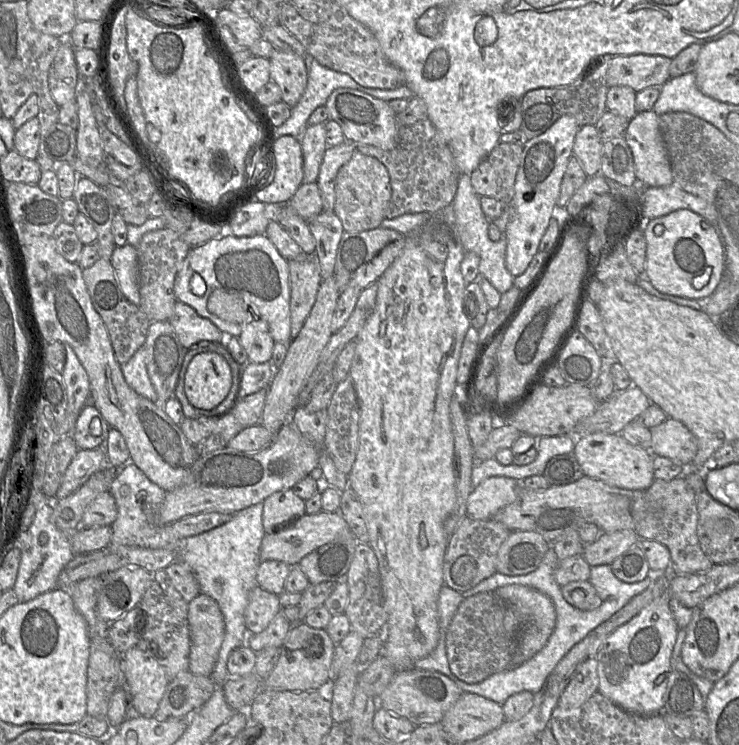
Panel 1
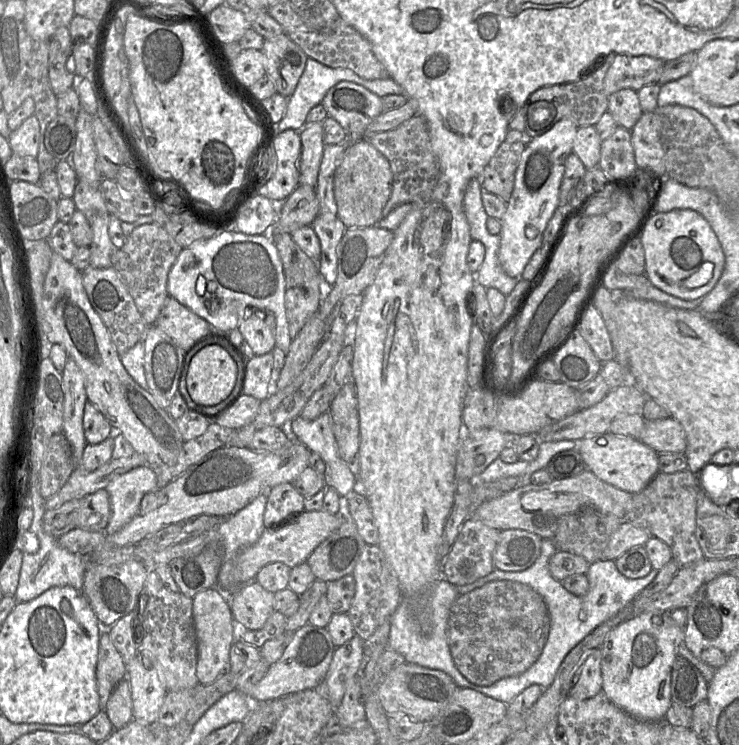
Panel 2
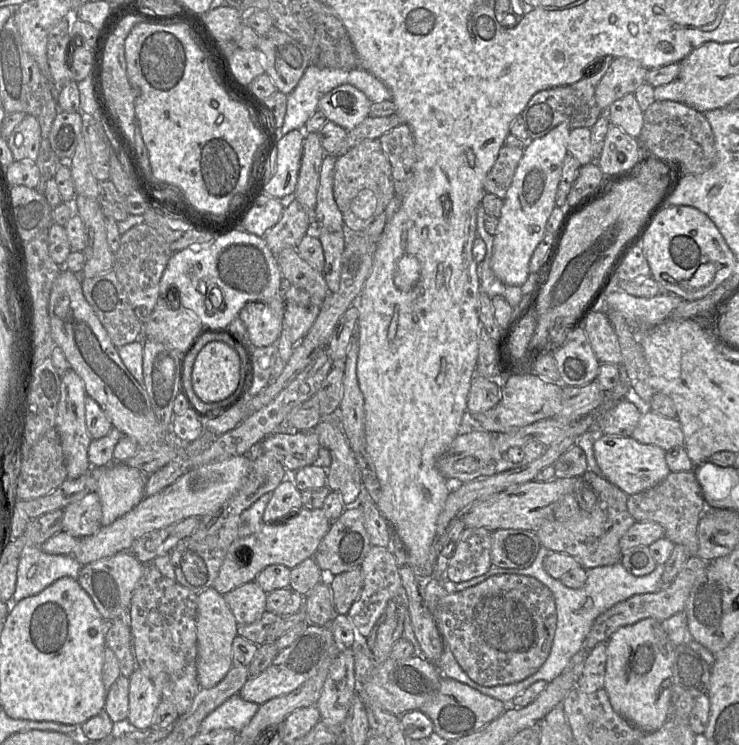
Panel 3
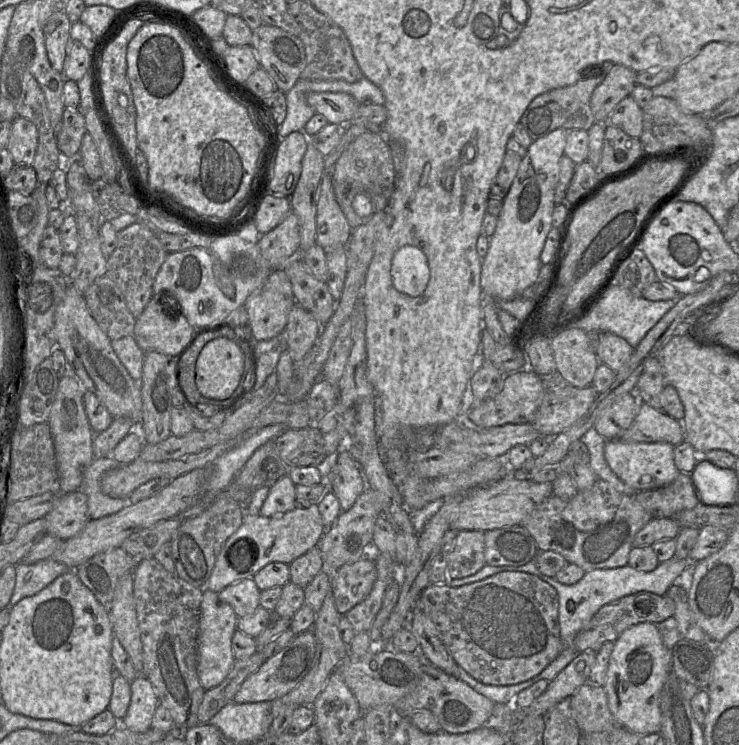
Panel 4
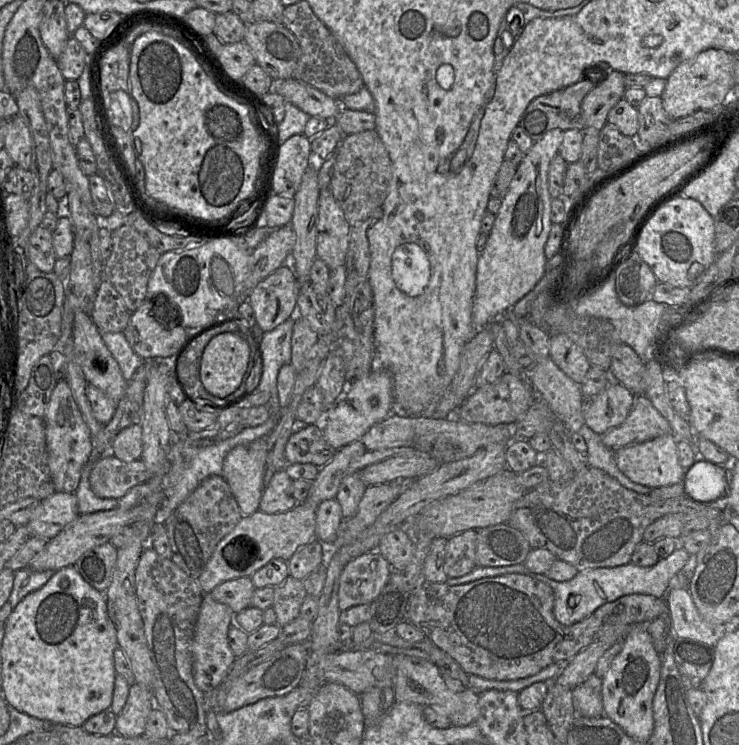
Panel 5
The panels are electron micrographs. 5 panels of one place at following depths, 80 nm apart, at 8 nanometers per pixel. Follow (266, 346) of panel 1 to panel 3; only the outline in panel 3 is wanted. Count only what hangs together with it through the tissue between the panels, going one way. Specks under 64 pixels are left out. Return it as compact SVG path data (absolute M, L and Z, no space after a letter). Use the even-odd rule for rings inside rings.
M283 293L267 301L247 303L238 317L244 323L254 347L275 343L284 328Z

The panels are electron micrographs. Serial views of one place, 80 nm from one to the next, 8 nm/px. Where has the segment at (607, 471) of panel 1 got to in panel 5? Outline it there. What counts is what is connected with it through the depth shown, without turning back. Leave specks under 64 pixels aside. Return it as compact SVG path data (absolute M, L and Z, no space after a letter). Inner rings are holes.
M670 433L650 441L620 448L614 451L616 464L632 482L652 489L683 482L686 469L679 463L677 443L678 439Z

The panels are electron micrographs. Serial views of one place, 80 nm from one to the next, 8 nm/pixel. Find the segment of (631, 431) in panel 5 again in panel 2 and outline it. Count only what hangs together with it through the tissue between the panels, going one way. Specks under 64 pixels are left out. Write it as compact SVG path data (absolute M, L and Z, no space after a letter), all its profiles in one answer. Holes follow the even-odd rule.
M673 417L645 421L639 440L658 453L684 453L687 446L685 430Z

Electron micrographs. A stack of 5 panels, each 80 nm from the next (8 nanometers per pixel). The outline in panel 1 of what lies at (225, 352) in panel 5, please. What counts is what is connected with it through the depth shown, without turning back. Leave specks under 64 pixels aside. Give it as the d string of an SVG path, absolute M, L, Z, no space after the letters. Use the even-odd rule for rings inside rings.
M203 350L187 368L184 390L189 403L201 410L216 408L232 386L231 368L215 350Z

